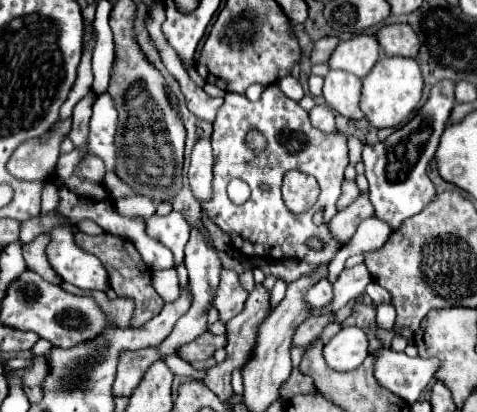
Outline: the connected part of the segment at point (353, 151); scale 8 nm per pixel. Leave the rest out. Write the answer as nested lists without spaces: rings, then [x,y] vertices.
[[[349,136],[347,138],[348,156],[350,164],[357,164],[361,160],[361,150],[363,150],[363,142],[357,136]]]

